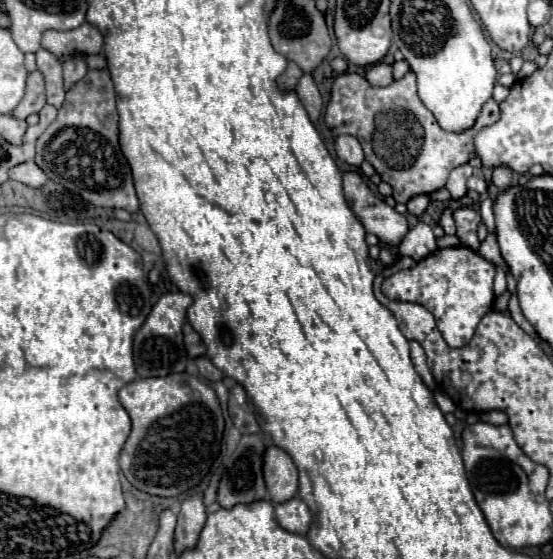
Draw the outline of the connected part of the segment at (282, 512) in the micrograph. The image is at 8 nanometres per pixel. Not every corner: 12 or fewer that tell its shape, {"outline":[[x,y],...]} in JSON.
{"outline":[[299,497],[275,505],[275,521],[291,533],[309,529],[307,505]]}

